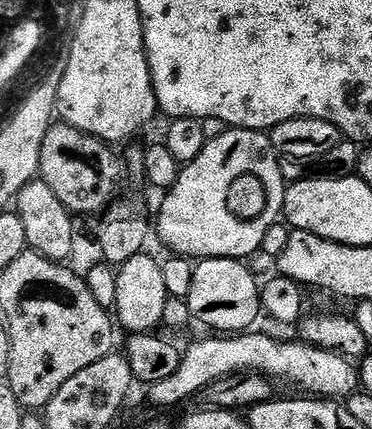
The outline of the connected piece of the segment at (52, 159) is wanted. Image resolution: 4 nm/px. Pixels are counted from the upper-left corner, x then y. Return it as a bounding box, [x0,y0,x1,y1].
[39,121,126,216]

